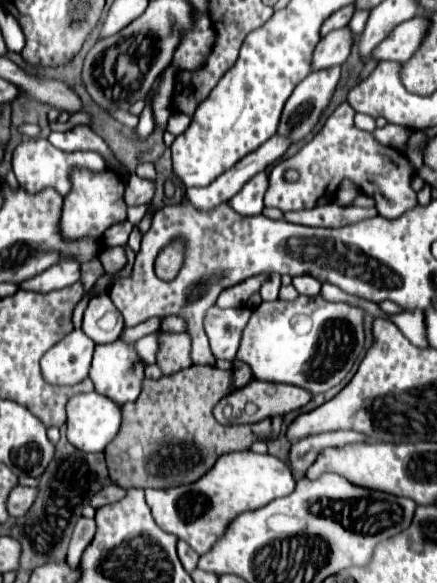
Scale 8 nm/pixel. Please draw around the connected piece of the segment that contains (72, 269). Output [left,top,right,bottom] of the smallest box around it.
[18,257,80,293]

